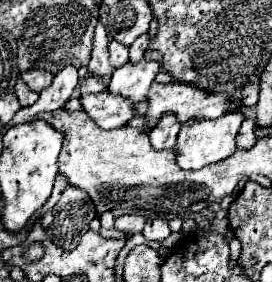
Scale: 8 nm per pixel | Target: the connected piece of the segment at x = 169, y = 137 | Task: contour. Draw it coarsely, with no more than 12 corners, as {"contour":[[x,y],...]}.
{"contour":[[174,113],[148,131],[152,147],[172,149],[180,131]]}

